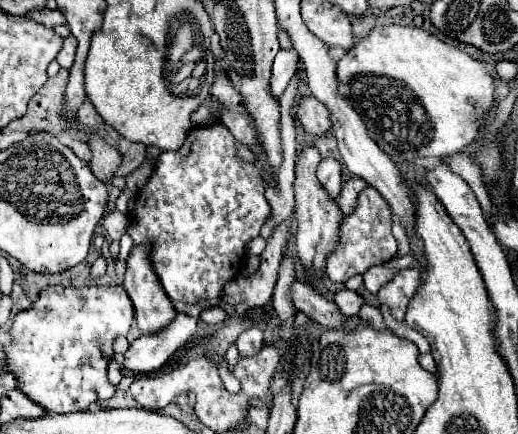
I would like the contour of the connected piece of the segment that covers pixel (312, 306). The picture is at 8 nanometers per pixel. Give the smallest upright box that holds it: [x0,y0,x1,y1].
[293,280,349,328]

